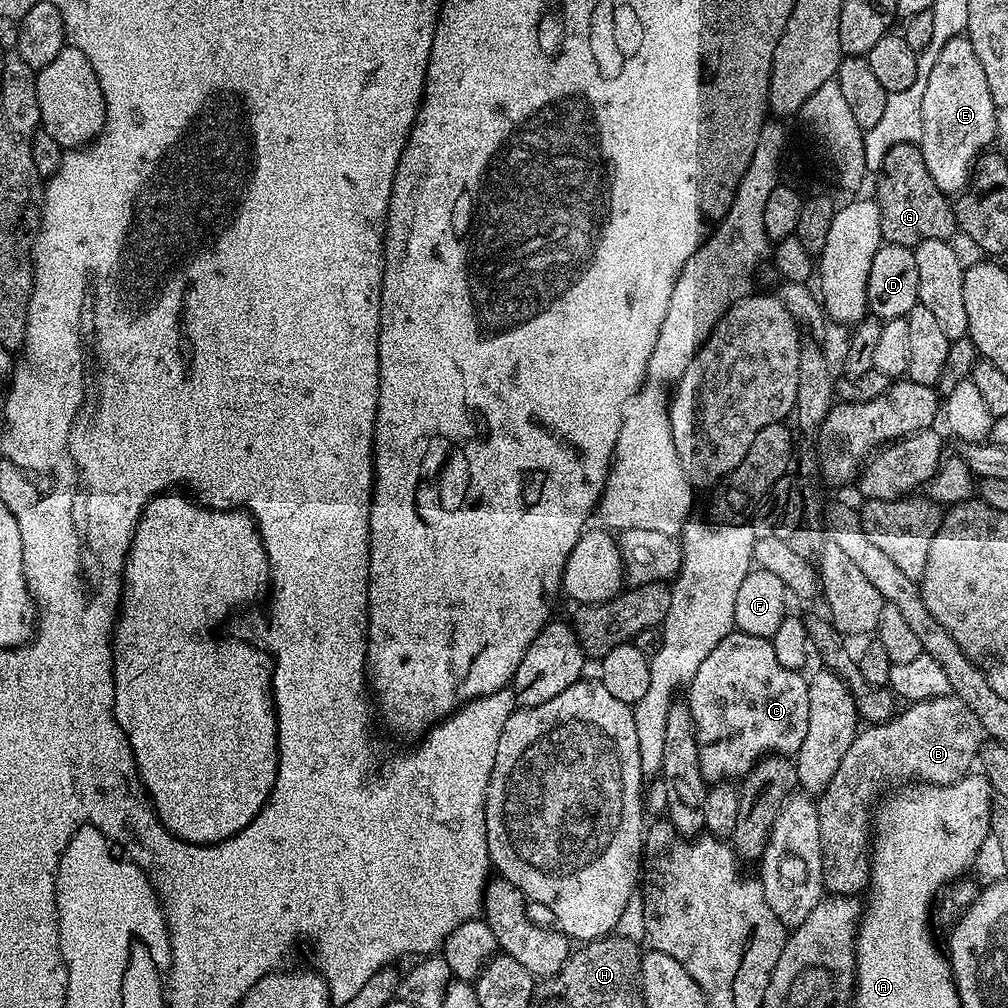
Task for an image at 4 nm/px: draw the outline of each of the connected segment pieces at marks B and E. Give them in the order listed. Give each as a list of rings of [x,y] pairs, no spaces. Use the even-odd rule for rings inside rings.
[[[957,696],[918,700],[909,703],[905,708],[908,709],[904,713],[901,711],[884,724],[868,724],[864,728],[865,732],[864,729],[857,731],[854,742],[850,742],[850,750],[846,750],[846,758],[838,762],[838,771],[834,778],[830,778],[830,786],[826,786],[826,790],[819,793],[816,809],[825,893],[853,896],[867,889],[870,883],[870,833],[874,828],[874,809],[881,799],[879,796],[884,784],[896,784],[899,780],[955,784],[969,775],[968,767],[975,760],[977,763],[981,755],[986,743],[982,722],[974,718],[974,710],[970,710],[970,706],[966,706],[966,702],[962,702]]]
[[[967,35],[950,39],[942,48],[926,81],[921,112],[922,134],[919,145],[922,158],[926,158],[926,170],[930,170],[930,178],[934,178],[938,190],[945,194],[959,194],[967,188],[973,168],[976,167],[976,160],[993,147],[996,138],[996,103],[994,98],[990,98],[990,86],[986,86],[982,62],[978,62],[978,54],[974,54],[974,46],[968,41]]]

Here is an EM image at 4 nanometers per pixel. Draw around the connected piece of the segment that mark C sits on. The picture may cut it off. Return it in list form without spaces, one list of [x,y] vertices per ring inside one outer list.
[[[737,630],[732,631],[728,636],[722,638],[718,642],[718,646],[711,650],[710,654],[703,659],[691,683],[687,685],[686,691],[688,691],[686,703],[692,711],[692,717],[694,718],[694,730],[696,731],[696,741],[698,742],[698,762],[702,766],[702,774],[705,781],[739,781],[764,756],[779,754],[791,757],[802,746],[802,741],[806,739],[806,730],[810,726],[810,694],[808,693],[808,682],[805,673],[794,668],[782,666],[782,662],[778,662],[778,654],[774,654],[774,646],[771,639],[755,637],[753,634],[742,633]]]

